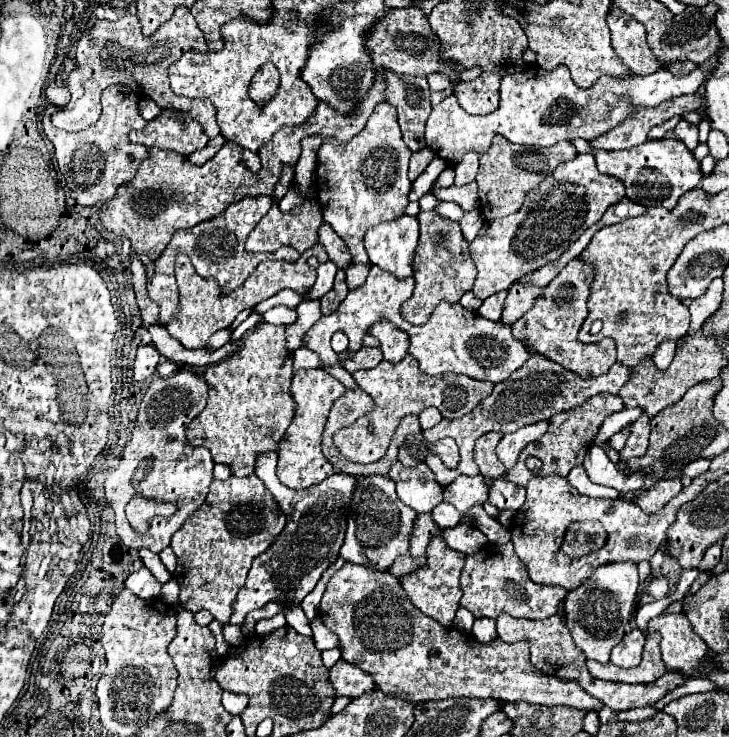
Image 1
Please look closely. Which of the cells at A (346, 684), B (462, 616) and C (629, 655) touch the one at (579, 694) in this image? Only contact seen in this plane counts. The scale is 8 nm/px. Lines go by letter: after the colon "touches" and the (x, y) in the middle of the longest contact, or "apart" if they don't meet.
A: touches (362, 670)
B: touches (460, 630)
C: apart

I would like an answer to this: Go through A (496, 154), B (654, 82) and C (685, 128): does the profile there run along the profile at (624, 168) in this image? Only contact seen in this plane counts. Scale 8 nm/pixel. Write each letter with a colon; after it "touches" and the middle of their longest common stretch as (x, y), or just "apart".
A: touches (574, 147)
B: touches (581, 138)
C: touches (684, 144)

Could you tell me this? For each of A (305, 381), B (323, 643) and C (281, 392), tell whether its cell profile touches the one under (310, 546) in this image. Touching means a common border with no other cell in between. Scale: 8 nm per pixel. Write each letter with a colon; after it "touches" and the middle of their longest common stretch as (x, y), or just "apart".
A: touches (291, 487)
B: touches (311, 629)
C: touches (259, 455)

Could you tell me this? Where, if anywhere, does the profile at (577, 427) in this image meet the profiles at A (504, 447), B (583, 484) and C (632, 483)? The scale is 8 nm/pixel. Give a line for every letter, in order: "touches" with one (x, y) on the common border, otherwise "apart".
A: touches (526, 446)
B: touches (572, 468)
C: touches (586, 453)

